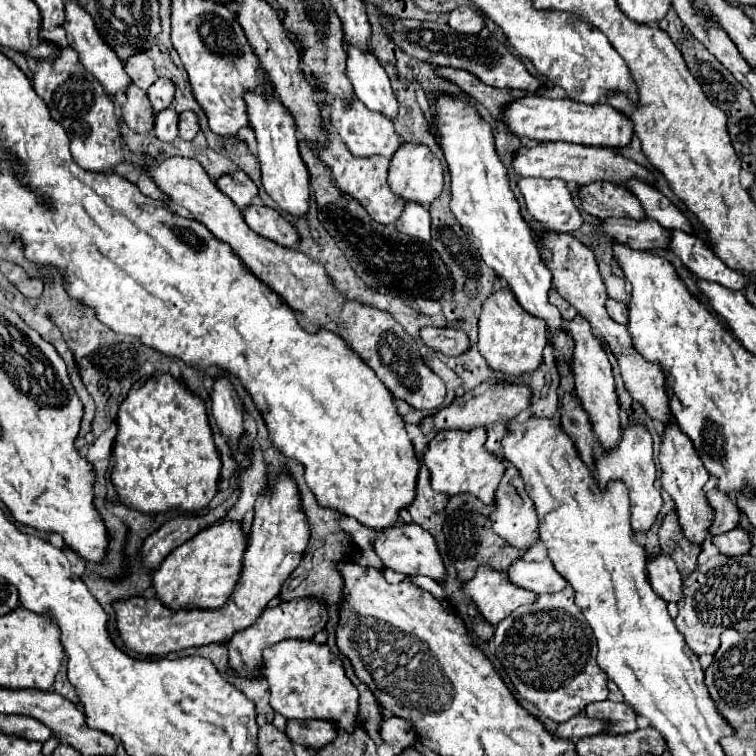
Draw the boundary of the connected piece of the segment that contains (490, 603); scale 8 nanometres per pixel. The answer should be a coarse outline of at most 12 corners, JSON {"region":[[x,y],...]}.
{"region":[[488,565],[462,593],[490,625],[534,593],[510,585]]}

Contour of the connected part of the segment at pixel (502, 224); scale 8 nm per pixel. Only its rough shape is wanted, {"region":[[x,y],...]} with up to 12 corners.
{"region":[[436,101],[452,213],[520,307],[546,321],[558,367],[574,341],[520,215],[490,125]]}

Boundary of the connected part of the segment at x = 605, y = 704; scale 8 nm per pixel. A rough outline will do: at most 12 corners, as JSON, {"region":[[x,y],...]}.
{"region":[[590,703],[586,717],[604,721],[604,735],[638,729],[626,703]]}

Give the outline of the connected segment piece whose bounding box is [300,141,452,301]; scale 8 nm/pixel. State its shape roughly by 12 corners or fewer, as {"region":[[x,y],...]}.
{"region":[[310,145],[318,221],[366,285],[450,299],[430,245],[378,225]]}

